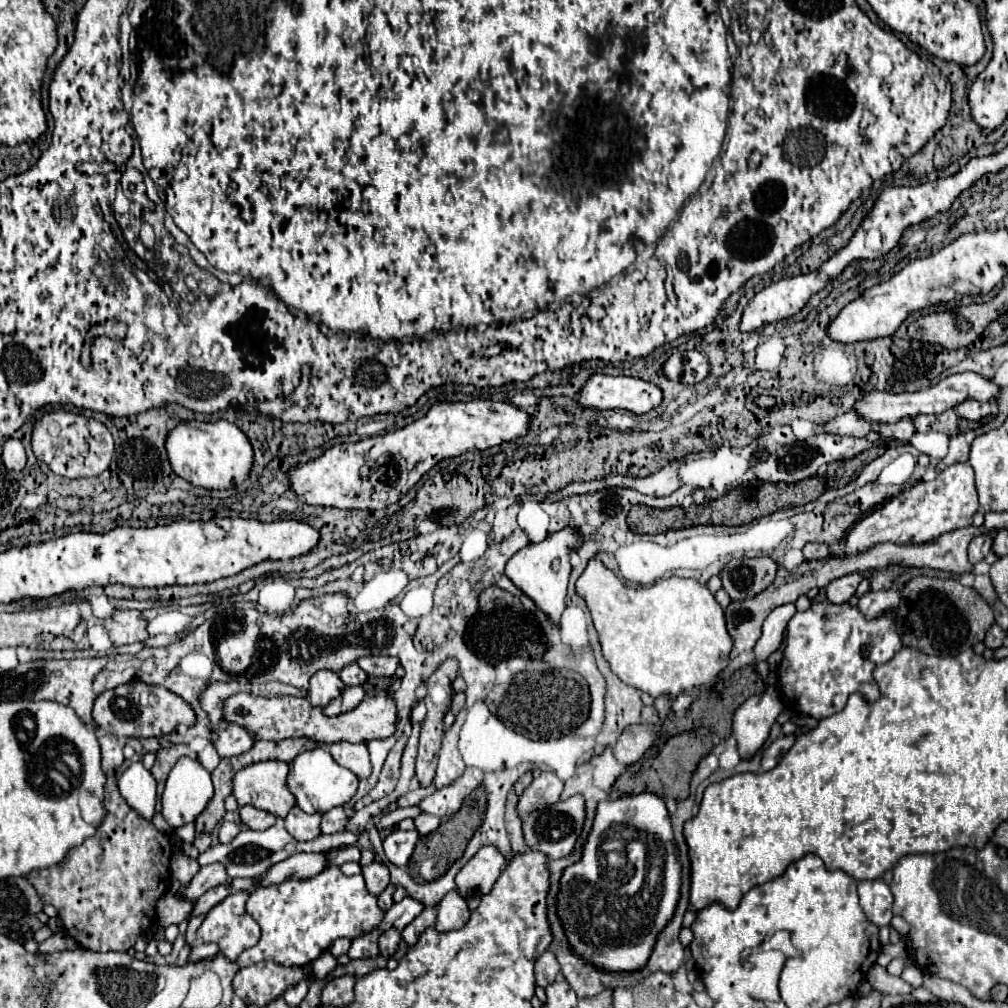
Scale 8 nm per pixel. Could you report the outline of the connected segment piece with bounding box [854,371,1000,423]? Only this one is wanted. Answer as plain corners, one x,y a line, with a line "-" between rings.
964,371
964,373
950,375
942,379
938,385
928,387
924,391
916,391
916,393
882,393
882,391
866,393
866,397
860,399
854,409
858,413
864,413
864,417
872,417
872,421
876,423
896,423
904,417
916,417
922,413
942,413
946,409
960,405
964,399
992,401
998,397
998,393
1000,393
1000,385
996,385
992,379
974,371

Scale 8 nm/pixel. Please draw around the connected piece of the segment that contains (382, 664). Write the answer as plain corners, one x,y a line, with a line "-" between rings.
360,657
358,665
372,677
392,677
400,661
396,657

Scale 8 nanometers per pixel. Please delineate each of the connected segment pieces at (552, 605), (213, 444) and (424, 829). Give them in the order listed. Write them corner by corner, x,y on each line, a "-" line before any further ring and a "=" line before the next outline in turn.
564,527
552,535
548,535
540,543
530,543
522,547
516,555
506,563
506,575
530,597
534,603
548,613
554,623
560,623
560,615
566,607
566,587
570,579
570,553
582,545
582,535
574,527
=
224,419
216,423
200,421
180,423
168,435
166,449
174,473
190,481
192,485
204,489
230,489
242,485
254,465
254,449
246,433
240,431
234,423
228,423
=
422,813
422,815
418,815
416,819
416,829
422,833
422,835
428,835
428,833
432,833
432,831
436,831
438,827
440,827
440,817
438,815
430,815
430,813

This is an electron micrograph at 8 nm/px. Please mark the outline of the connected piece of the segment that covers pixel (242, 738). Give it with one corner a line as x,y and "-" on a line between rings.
240,725
220,729
218,735
220,735
220,739
214,745
216,745
220,757
232,757
232,755
246,753
256,743
252,733
248,729
244,729
244,727
240,727

